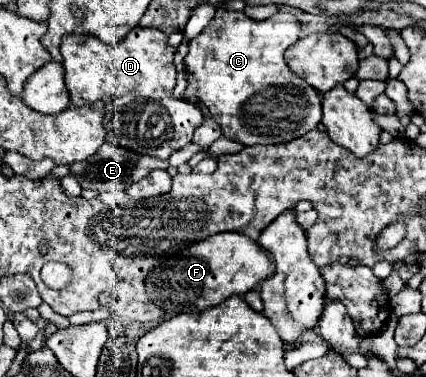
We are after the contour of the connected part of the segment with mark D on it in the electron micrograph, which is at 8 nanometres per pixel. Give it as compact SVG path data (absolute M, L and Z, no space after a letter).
M136 27L124 43L106 45L90 35L68 35L60 45L64 57L64 81L75 107L104 101L112 115L112 127L106 141L122 149L160 149L146 155L168 159L176 149L192 141L196 127L202 123L202 111L196 105L184 103L172 95L176 85L174 53L168 45L168 35L158 29Z

